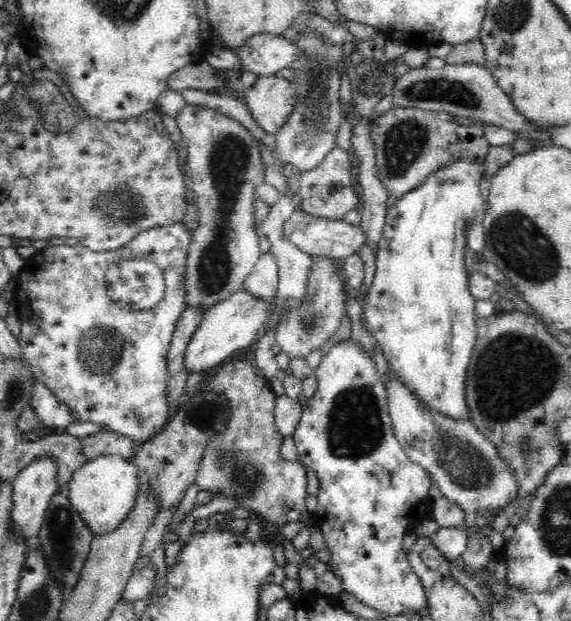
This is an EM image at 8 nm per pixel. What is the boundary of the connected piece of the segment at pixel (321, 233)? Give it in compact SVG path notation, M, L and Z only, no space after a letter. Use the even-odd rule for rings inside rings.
M297 208L295 212L285 221L284 238L298 247L306 255L313 257L329 256L337 260L345 260L356 254L368 244L365 231L358 225L352 225L345 221L329 220L320 216L307 214Z

